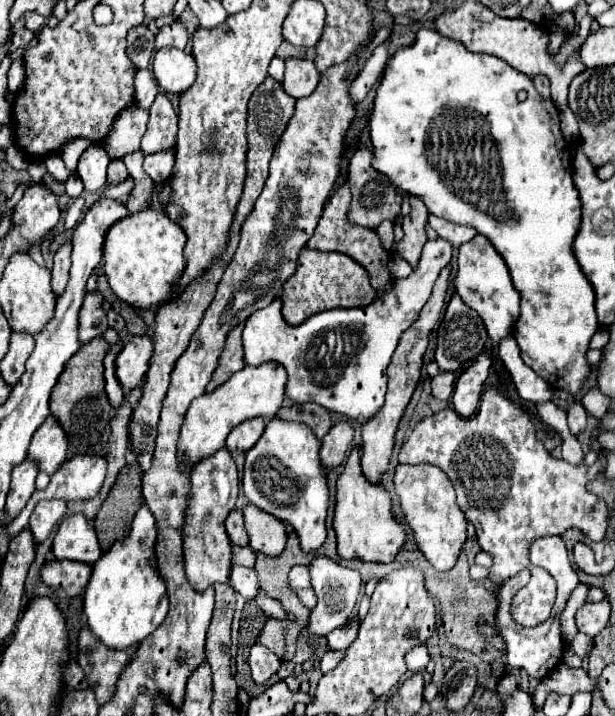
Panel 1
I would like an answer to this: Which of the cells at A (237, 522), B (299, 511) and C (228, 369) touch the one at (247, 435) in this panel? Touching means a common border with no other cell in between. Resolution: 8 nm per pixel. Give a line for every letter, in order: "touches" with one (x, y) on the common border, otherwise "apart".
A: apart
B: touches (258, 439)
C: apart

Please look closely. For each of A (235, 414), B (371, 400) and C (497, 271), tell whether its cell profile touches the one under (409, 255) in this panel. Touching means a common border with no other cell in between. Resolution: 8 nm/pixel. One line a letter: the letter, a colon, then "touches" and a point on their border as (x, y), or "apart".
A: apart
B: touches (420, 254)
C: apart

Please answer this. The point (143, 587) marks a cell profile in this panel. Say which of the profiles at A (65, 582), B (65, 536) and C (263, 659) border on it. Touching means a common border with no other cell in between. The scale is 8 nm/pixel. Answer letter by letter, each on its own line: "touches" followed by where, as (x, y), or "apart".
A: touches (88, 581)
B: touches (98, 557)
C: apart

